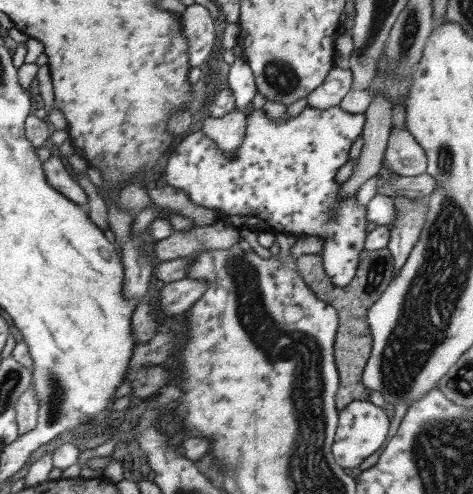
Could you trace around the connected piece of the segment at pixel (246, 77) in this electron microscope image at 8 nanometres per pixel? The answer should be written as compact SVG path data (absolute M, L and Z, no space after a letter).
M244 57L231 65L227 83L228 88L234 92L239 110L249 116L252 112L253 99L258 94L258 86L253 69Z

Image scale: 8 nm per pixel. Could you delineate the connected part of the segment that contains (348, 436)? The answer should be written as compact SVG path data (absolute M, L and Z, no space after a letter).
M368 400L353 401L338 411L338 426L334 432L330 451L341 468L355 468L385 444L387 434L389 434L389 418L381 407L373 405Z

